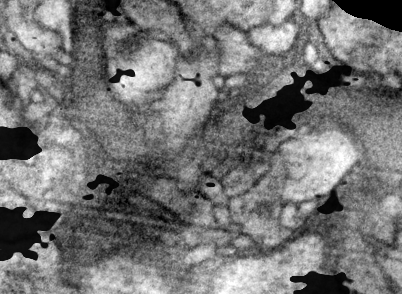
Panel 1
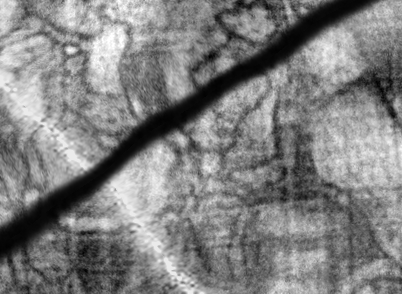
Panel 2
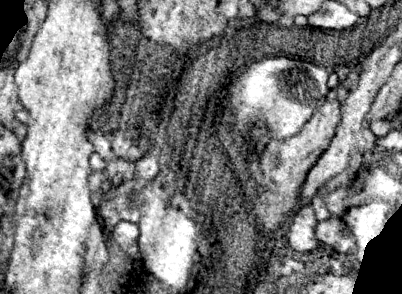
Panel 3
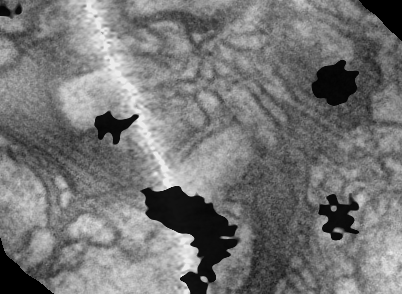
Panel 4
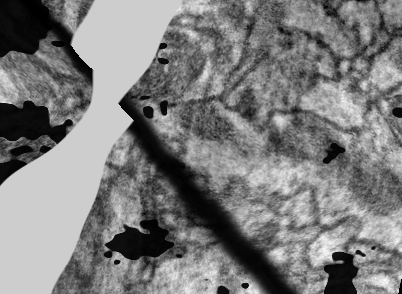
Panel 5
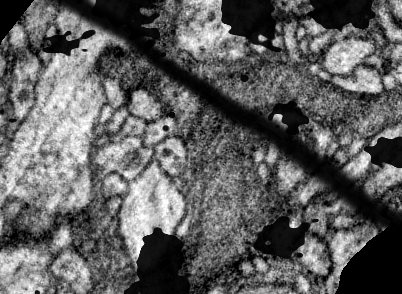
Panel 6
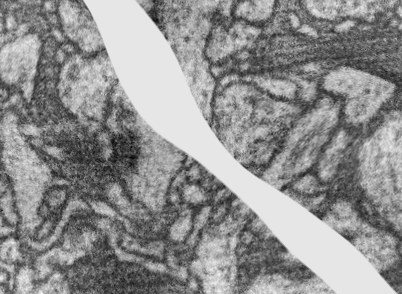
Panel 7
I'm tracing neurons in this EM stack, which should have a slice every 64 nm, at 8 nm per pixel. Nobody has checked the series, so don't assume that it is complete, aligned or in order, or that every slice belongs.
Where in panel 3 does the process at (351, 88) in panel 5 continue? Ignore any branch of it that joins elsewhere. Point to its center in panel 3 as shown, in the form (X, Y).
(283, 92)

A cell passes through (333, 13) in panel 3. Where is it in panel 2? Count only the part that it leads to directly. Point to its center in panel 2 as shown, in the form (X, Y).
(17, 54)

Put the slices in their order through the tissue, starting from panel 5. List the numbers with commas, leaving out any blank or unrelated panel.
5, 2, 7, 4, 1, 6, 3

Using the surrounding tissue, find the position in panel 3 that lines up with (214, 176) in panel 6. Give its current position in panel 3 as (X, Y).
(217, 196)

